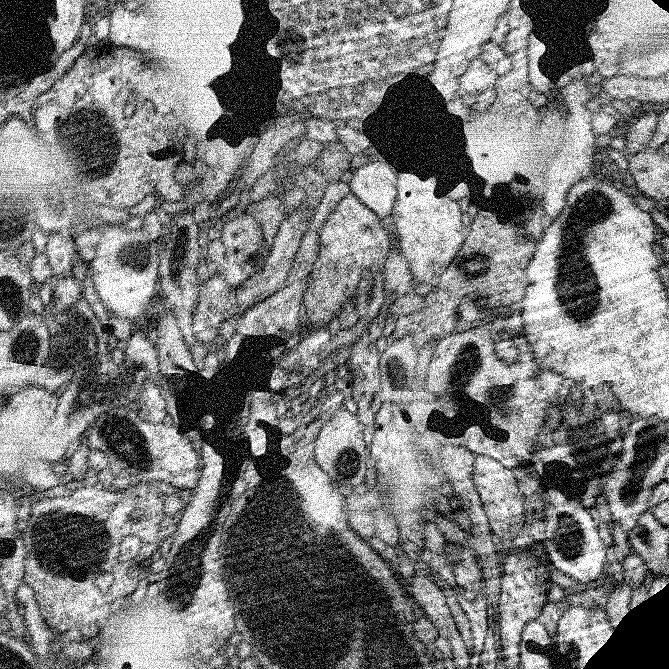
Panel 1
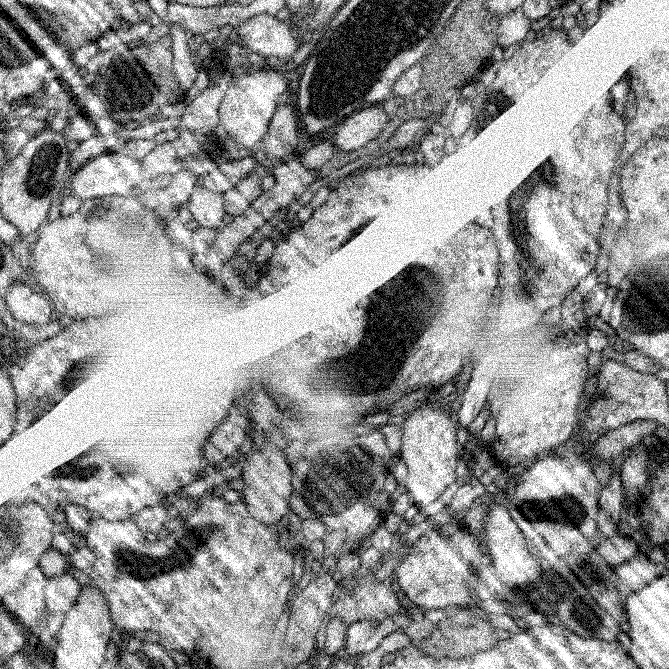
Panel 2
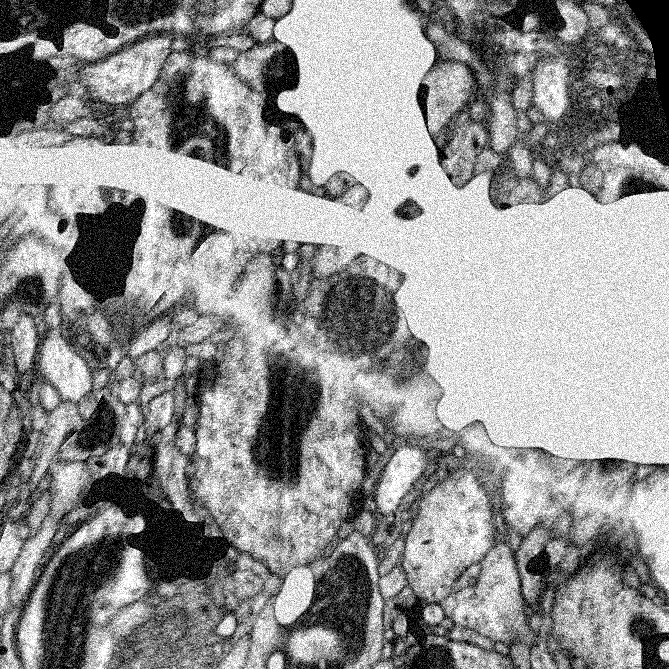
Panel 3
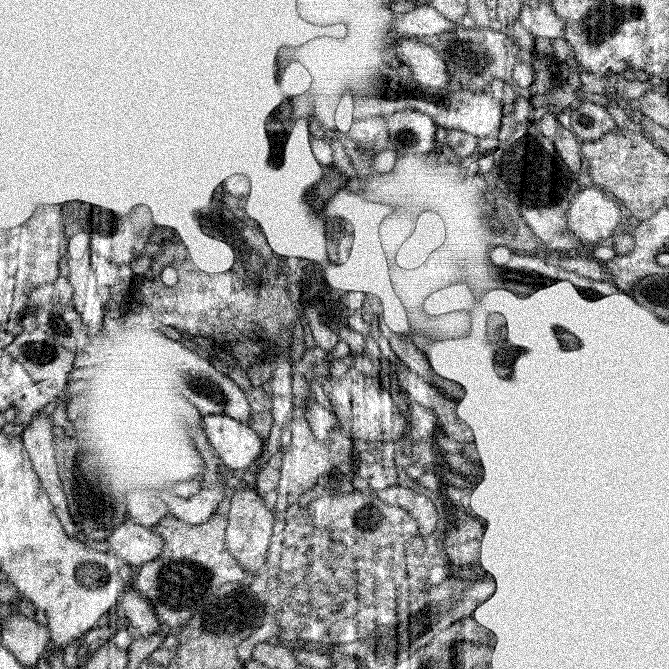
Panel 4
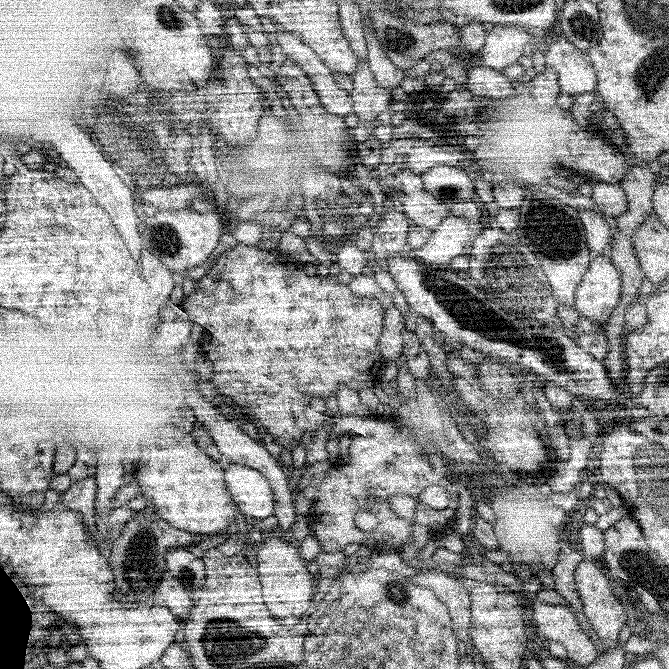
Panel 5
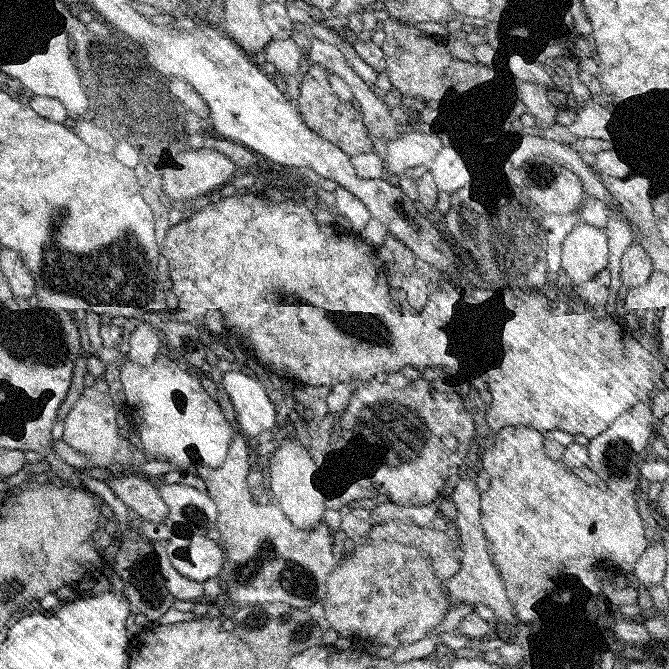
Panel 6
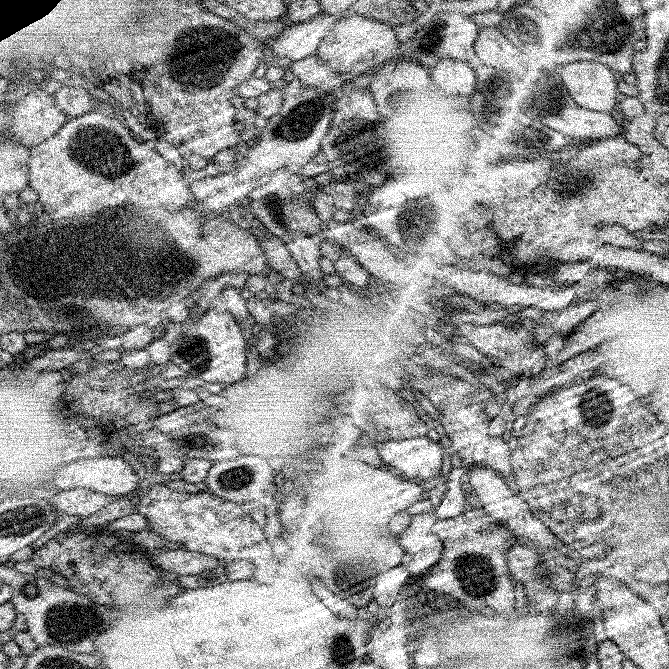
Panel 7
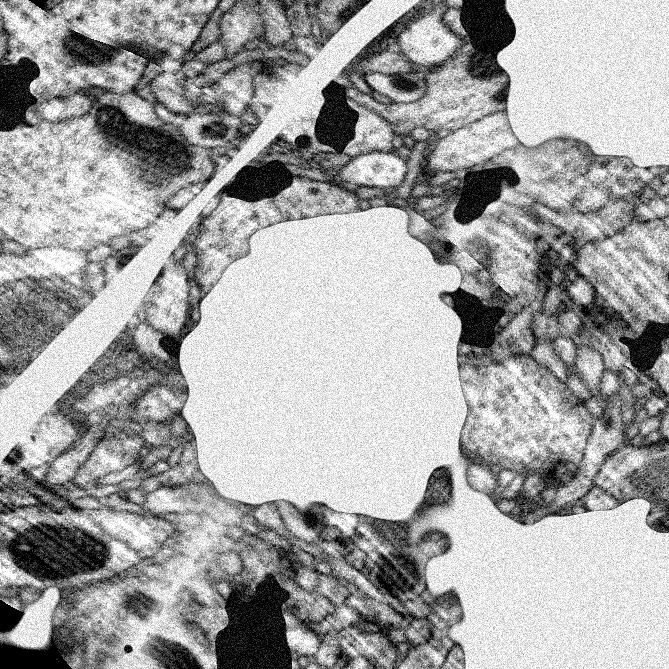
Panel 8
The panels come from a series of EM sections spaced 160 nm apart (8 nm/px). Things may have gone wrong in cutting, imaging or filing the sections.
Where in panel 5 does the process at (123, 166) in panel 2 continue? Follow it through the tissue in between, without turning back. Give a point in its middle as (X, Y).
(449, 240)

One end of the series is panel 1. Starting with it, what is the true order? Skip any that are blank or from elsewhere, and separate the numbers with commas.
1, 7, 4, 5, 8, 6, 3, 2

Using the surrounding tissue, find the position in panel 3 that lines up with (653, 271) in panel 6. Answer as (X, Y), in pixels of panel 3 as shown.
(59, 92)

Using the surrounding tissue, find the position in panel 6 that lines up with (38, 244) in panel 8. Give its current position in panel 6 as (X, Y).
(91, 152)

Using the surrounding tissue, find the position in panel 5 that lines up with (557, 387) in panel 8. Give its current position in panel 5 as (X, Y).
(521, 472)

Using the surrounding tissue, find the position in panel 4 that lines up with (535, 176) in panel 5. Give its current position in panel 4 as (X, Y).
(491, 123)

